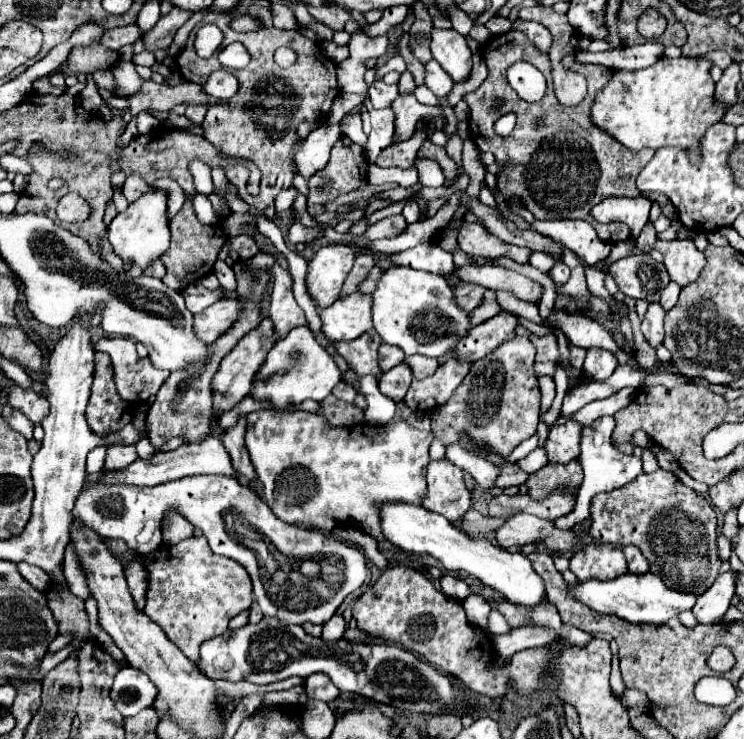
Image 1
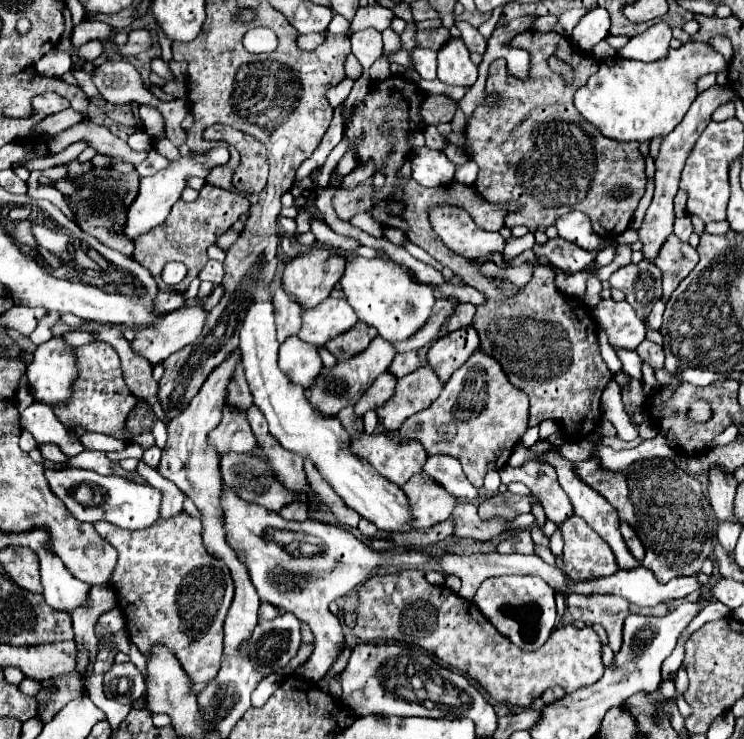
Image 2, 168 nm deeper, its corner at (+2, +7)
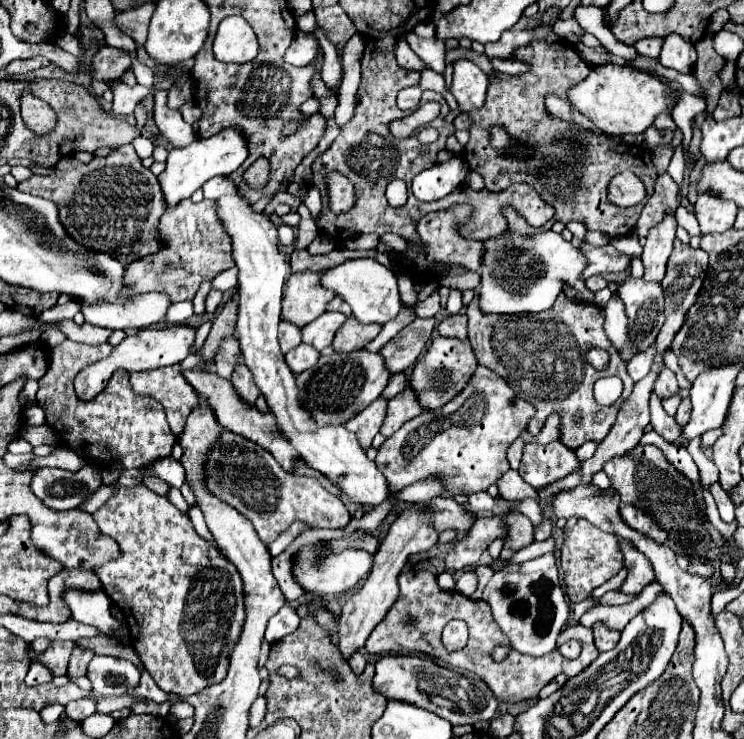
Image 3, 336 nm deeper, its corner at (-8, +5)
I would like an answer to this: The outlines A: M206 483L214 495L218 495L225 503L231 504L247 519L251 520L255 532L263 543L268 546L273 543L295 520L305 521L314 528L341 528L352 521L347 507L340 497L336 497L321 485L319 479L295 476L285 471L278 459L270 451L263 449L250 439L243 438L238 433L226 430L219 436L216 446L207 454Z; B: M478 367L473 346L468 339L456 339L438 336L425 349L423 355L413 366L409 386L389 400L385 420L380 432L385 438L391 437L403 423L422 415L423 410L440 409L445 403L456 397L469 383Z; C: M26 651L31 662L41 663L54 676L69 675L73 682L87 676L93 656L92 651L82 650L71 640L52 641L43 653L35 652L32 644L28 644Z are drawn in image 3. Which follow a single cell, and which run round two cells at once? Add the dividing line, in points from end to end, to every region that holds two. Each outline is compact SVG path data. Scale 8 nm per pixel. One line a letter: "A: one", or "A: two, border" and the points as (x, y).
A: one
B: two, border (409, 384), (418, 397), (424, 409)
C: two, border (76, 645), (70, 654), (65, 670), (66, 674)

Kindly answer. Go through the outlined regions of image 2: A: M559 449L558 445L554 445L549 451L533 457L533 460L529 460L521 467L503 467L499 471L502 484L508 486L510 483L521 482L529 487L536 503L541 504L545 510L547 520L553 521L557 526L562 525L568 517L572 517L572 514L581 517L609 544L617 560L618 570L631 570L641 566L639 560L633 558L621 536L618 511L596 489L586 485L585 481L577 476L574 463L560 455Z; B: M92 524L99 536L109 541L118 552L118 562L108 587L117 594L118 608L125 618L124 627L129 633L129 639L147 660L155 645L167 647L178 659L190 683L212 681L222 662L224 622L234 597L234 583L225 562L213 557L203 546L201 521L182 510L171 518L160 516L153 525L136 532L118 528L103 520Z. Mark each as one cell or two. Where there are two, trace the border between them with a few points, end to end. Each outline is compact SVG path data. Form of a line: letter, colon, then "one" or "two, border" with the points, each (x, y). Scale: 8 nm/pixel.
A: two, border (533, 460), (546, 462), (554, 468), (557, 480), (568, 496), (574, 513)
B: one

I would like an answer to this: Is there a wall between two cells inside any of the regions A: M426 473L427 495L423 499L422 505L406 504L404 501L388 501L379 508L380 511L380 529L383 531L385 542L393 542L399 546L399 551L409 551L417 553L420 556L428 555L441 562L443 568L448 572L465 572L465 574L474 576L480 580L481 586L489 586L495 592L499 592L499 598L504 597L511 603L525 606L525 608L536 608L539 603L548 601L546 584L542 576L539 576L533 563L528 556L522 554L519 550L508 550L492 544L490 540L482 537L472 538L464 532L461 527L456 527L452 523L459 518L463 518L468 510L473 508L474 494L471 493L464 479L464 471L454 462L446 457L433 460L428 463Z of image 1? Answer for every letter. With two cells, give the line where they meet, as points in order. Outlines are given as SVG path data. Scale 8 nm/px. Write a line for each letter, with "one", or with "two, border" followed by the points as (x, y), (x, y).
A: two, border (421, 506), (427, 510), (442, 514), (451, 523)

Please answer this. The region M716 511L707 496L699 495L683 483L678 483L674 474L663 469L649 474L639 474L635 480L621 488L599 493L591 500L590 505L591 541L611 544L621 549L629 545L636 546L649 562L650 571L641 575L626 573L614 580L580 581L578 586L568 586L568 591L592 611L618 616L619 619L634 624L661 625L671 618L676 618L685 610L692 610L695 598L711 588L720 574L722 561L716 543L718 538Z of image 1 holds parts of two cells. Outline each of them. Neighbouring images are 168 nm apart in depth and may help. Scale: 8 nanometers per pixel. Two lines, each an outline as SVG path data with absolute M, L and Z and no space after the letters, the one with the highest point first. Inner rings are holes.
M659 469L656 472L652 472L649 474L639 474L635 480L632 482L628 482L625 486L621 488L616 488L616 490L610 490L609 492L602 492L599 495L595 496L593 500L591 500L590 505L590 513L589 517L592 521L590 527L590 536L591 541L599 544L611 544L611 546L615 546L618 548L624 548L624 546L633 545L639 548L639 551L642 552L643 557L646 558L647 562L649 562L651 573L657 574L661 580L667 585L667 588L678 590L680 592L691 593L694 597L701 596L703 592L706 592L711 586L719 573L719 569L721 568L721 558L719 558L719 550L717 550L716 539L718 538L718 524L716 518L716 511L710 503L710 499L707 496L699 495L697 492L694 492L691 488L684 486L683 483L678 483L676 476L672 474L669 470L664 471L663 469Z
M651 571L641 575L626 573L614 580L580 581L578 586L568 586L568 591L592 611L618 616L619 619L634 624L664 624L679 616L681 612L692 610L695 603L693 594L667 588L663 580Z

